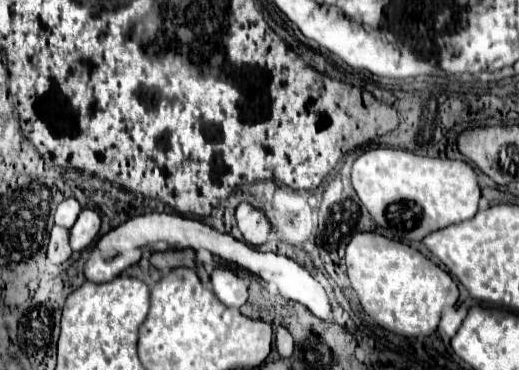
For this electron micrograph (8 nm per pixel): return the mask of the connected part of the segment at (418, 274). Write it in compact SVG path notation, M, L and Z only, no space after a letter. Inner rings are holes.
M375 232L355 234L347 244L347 274L363 310L385 330L401 336L429 336L437 330L443 306L453 306L459 288L453 278L419 250Z

